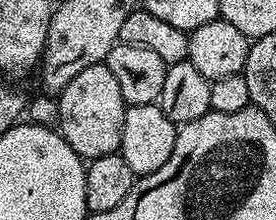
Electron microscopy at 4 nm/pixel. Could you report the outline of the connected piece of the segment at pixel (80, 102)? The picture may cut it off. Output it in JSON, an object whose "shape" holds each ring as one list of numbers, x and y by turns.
{"shape":[[106,63,85,66,85,70,81,70,81,74,77,74,77,78,73,78,73,82,69,82,69,86,65,86,65,90,58,93,57,101,59,106,58,131,65,138,65,142,73,146,78,156,90,162,102,156,113,156,118,153,121,130,125,126,125,114,129,106,123,100,121,86,117,86,117,78,113,78,113,70,109,70]]}

